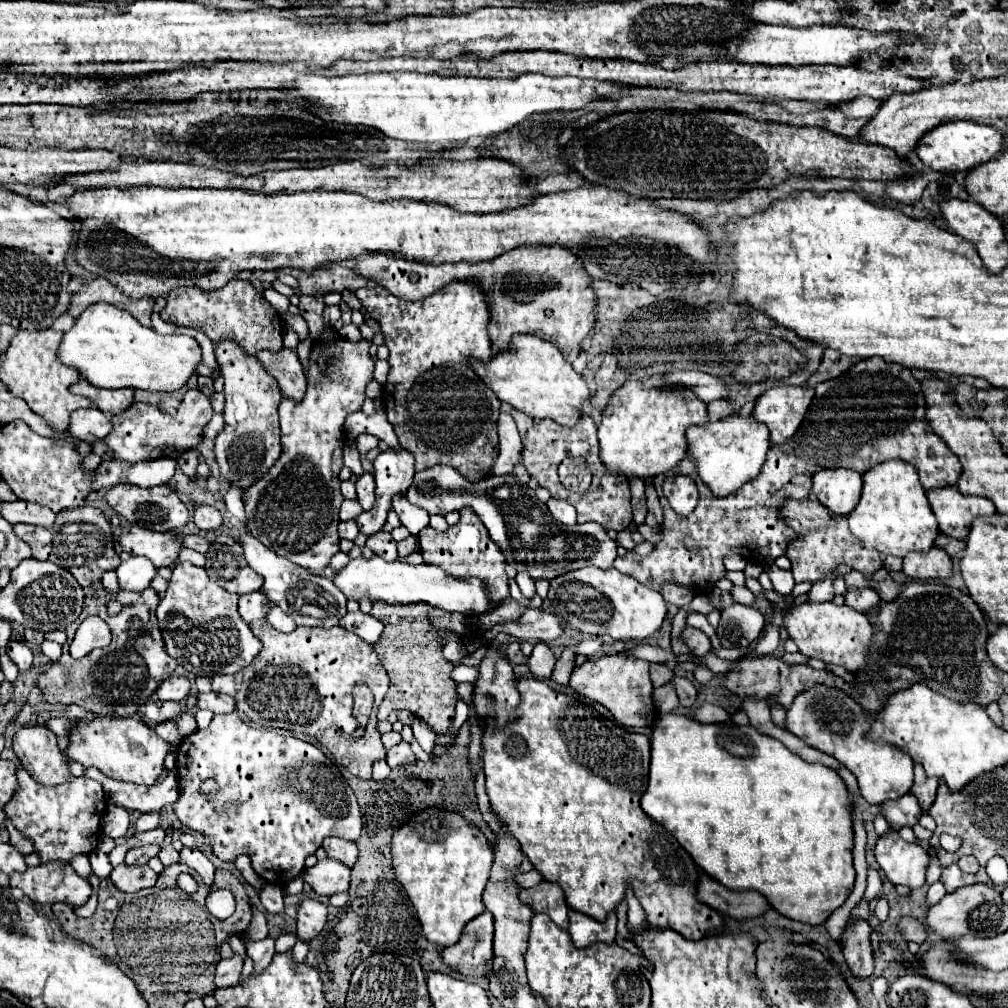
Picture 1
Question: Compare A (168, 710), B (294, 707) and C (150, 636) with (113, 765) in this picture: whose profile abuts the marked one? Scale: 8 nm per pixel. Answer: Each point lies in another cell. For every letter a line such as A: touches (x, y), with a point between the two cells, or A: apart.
A: touches (143, 721)
B: apart
C: touches (116, 716)

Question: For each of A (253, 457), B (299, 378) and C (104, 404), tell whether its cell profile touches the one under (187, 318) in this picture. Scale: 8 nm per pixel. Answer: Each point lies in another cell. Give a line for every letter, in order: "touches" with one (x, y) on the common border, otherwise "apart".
A: touches (237, 344)
B: touches (269, 350)
C: apart

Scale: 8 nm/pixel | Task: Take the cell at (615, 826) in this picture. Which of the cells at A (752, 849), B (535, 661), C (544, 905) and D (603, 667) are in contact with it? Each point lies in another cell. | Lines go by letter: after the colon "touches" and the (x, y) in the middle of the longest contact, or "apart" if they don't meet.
A: touches (657, 822)
B: touches (539, 678)
C: touches (562, 889)
D: touches (613, 716)

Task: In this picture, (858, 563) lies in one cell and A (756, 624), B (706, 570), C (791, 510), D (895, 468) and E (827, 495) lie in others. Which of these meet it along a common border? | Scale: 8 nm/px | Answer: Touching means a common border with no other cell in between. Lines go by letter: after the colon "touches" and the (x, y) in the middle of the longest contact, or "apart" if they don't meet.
A: apart
B: touches (789, 543)
C: touches (816, 528)
D: touches (859, 541)
E: touches (839, 515)

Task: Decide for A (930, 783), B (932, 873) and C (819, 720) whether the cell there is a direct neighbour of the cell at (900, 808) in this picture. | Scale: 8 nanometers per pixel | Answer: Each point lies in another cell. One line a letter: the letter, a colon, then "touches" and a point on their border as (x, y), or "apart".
A: touches (916, 799)
B: apart
C: touches (894, 799)

